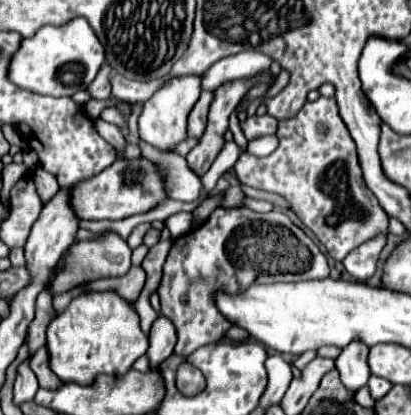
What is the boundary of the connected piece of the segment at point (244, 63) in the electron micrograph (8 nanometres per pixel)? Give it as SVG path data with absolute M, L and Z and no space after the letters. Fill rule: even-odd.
M240 52L240 54L234 54L234 56L222 58L210 70L204 72L202 88L204 90L214 90L228 80L252 78L258 72L268 70L270 64L272 64L270 56L266 56L262 52Z

